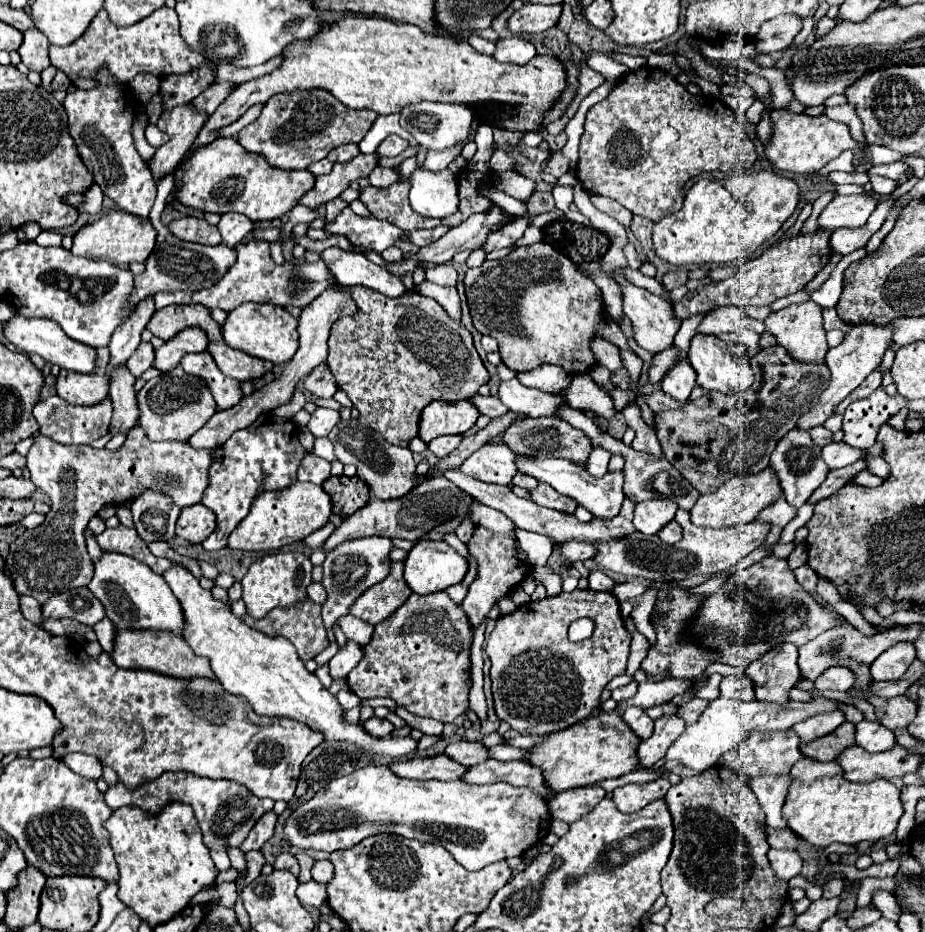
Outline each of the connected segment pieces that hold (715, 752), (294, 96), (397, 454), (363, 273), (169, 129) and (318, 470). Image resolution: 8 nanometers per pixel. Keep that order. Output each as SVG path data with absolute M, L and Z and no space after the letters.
M716 698L708 704L708 708L700 714L698 722L694 722L690 728L684 730L684 734L668 748L666 756L664 756L664 762L670 762L670 760L676 760L680 762L682 766L688 766L692 768L694 772L704 772L712 766L718 764L718 760L722 758L722 754L730 752L732 748L736 748L750 732L774 732L774 730L788 730L792 728L794 724L806 720L808 716L814 716L814 714L822 714L822 712L830 712L830 710L838 710L840 704L846 704L846 702L840 702L840 700L830 700L830 698L812 698L808 702L790 702L790 704L766 704L762 700L752 700L752 702L742 702L742 700L730 700L730 698Z
M310 90L310 92L292 92L282 96L272 96L262 114L248 124L238 134L238 142L254 154L260 154L268 160L270 166L280 170L306 170L312 162L322 160L328 152L340 144L360 142L376 120L376 112L371 110L350 110L344 104L338 104L330 92Z
M340 424L328 434L328 440L334 444L334 452L340 462L358 466L358 476L372 486L378 498L382 500L400 498L416 486L412 478L416 472L416 462L412 460L412 452L408 448L388 444L378 432L364 428L362 424L344 424L344 426Z
M330 246L322 250L320 256L324 264L330 268L334 280L338 280L338 284L344 284L344 286L362 284L386 296L400 296L408 292L408 288L404 288L402 282L394 274L370 262L364 254Z
M188 104L172 108L158 118L156 126L164 134L168 134L170 140L160 148L156 148L154 156L148 160L148 168L156 182L174 172L174 168L182 162L182 158L192 148L204 122L206 122L206 116L190 112Z
M308 454L298 470L298 480L300 482L312 482L312 484L322 484L324 480L330 478L330 462L316 456Z

